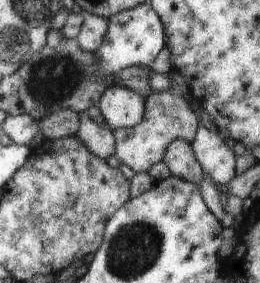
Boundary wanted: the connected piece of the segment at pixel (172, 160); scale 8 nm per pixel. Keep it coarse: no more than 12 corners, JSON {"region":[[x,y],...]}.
{"region":[[176,139],[163,155],[171,176],[204,179],[187,141]]}

